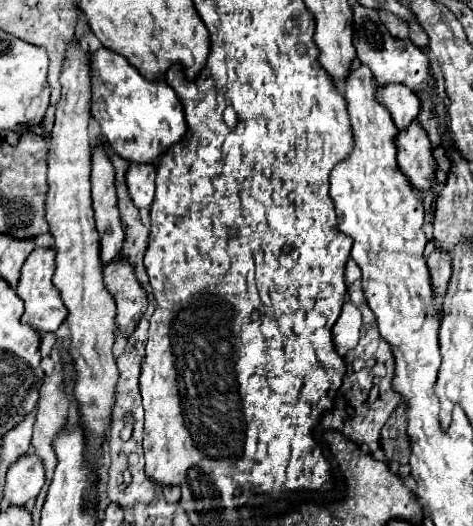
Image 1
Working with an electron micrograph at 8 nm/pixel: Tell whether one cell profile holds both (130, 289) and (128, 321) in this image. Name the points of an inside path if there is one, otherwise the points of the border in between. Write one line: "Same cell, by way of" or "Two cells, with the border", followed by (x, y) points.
Same cell, by way of (120, 302)

